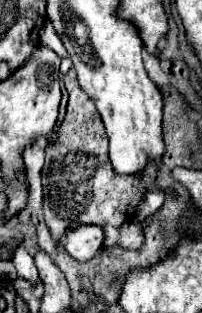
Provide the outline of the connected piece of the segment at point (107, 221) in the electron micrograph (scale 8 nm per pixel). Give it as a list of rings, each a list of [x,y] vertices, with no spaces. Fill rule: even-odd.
[[[74,71],[64,77],[68,91],[66,117],[60,123],[56,137],[46,147],[46,163],[42,169],[44,185],[44,221],[50,229],[52,239],[58,243],[66,231],[80,225],[114,225],[120,227],[128,221],[140,201],[144,199],[146,187],[156,181],[156,165],[152,163],[142,177],[120,175],[114,171],[108,159],[108,137],[104,123],[88,95],[76,83]]]

